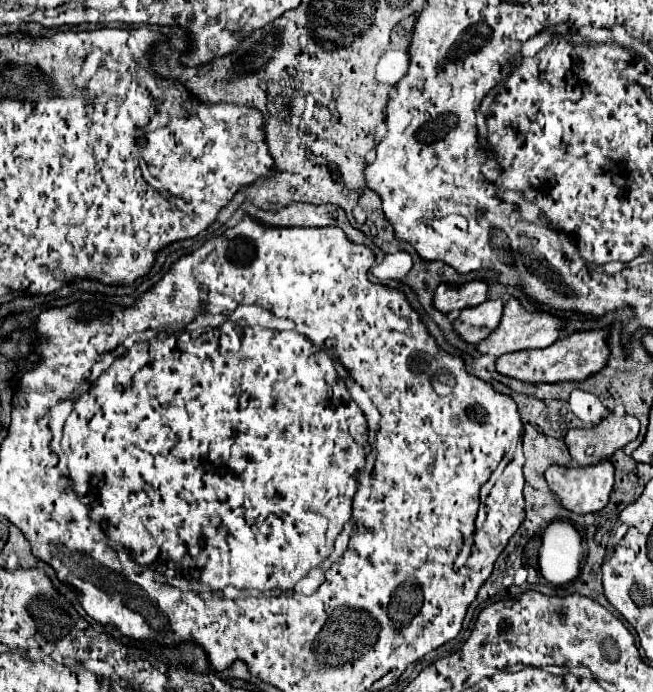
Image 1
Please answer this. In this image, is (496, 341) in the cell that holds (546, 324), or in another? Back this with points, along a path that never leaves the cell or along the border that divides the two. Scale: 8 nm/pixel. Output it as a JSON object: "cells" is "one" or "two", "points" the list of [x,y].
{"cells":"one","points":[[532,328],[500,344]]}

